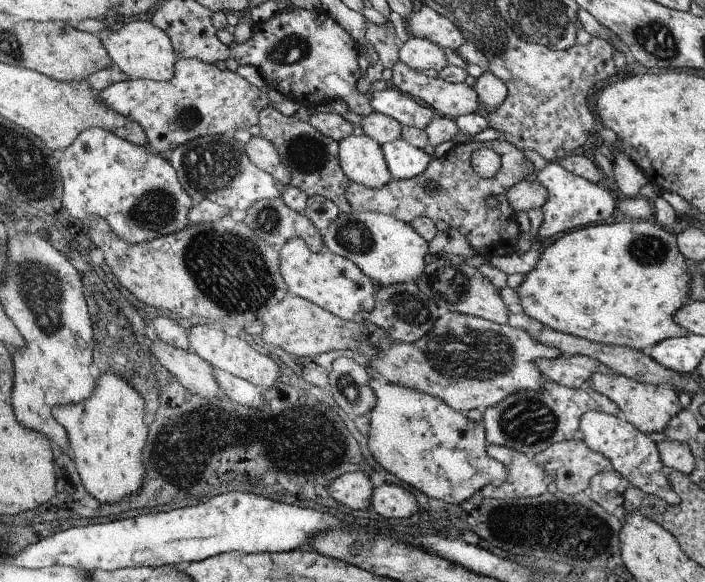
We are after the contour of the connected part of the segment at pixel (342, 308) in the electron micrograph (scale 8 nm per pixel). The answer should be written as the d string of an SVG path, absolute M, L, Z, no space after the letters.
M293 238L278 250L281 254L281 273L291 296L309 300L347 321L352 321L356 312L374 310L377 286L351 260L330 250L320 253L310 250L303 238Z

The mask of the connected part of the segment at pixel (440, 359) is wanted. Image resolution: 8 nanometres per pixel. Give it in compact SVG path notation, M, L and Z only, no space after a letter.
M443 311L434 326L420 340L413 343L394 341L392 348L372 360L372 364L368 362L367 368L376 377L436 397L451 409L462 412L472 408L483 410L523 390L541 391L546 378L537 367L538 360L557 359L560 356L562 354L558 348L542 344L525 330L515 329L509 324L501 325L482 317Z

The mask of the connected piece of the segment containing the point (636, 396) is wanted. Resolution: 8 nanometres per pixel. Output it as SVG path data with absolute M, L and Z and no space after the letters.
M612 372L607 375L593 374L587 385L615 402L623 412L622 418L626 418L630 424L647 435L652 432L664 432L670 419L682 410L678 401L678 392L664 385L639 383L627 376Z

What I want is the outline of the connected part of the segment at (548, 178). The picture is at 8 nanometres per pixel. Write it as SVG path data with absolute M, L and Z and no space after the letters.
M548 162L546 167L538 174L537 180L548 189L547 201L542 208L544 220L539 227L538 238L545 243L550 236L568 232L580 226L606 222L618 205L618 195L612 187L605 184L591 183L584 177L568 172L558 162Z

